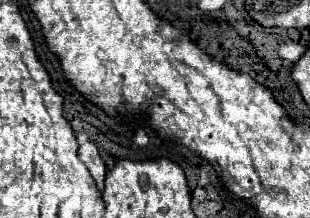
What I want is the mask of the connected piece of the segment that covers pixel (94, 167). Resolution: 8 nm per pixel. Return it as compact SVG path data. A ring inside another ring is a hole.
M87 140L87 142L83 142L83 144L79 146L79 160L89 168L93 180L97 182L97 186L99 186L99 190L101 190L101 188L103 188L105 170L107 170L107 168L105 168L101 156L99 156L97 146L95 146L91 140Z

